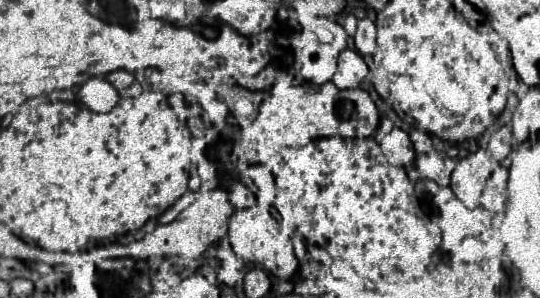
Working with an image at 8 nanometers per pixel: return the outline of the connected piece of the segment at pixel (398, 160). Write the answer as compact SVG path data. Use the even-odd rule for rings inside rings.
M393 128L389 134L377 136L377 140L379 140L379 146L381 146L383 156L385 156L391 164L407 166L407 164L413 162L415 152L413 152L413 148L411 148L407 130L403 130L403 128Z

